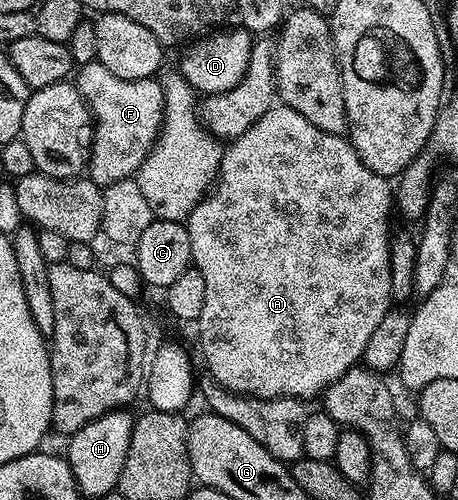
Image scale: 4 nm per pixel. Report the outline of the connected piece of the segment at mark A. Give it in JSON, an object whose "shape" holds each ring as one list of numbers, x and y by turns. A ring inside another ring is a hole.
{"shape":[[275,104,267,112,263,112,263,116,259,116,259,120,255,120,255,124,251,124,251,128,247,128,247,132,243,132,240,136,232,139,224,147,221,155,221,172,217,175,216,182,213,183,211,189,201,199,201,203,190,212,187,219,189,235,191,236,191,252,193,253,192,265,203,276,203,284,207,284,207,300,203,300,203,312,198,316,195,329,201,333,201,350,205,353,205,366,209,369,209,374,214,383,222,386,224,390,228,390,234,394,248,396,250,398,299,398,302,400,310,400,320,395,335,380,339,380,339,376,347,373,352,366,358,365,365,357,365,349,367,348,367,340,371,340,375,327,379,324,379,320,383,320,383,316,391,309,391,264,389,263,389,236,391,227,389,227,389,213,394,213,394,187,391,185,390,179,379,176,375,172,371,172,371,168,367,168,367,164,363,164,361,157,355,152,355,148,340,134,332,134,331,132,323,132,319,128,315,128,315,124,311,124,311,120,307,120,307,116,299,116,299,112,295,112,295,108,284,104]]}

